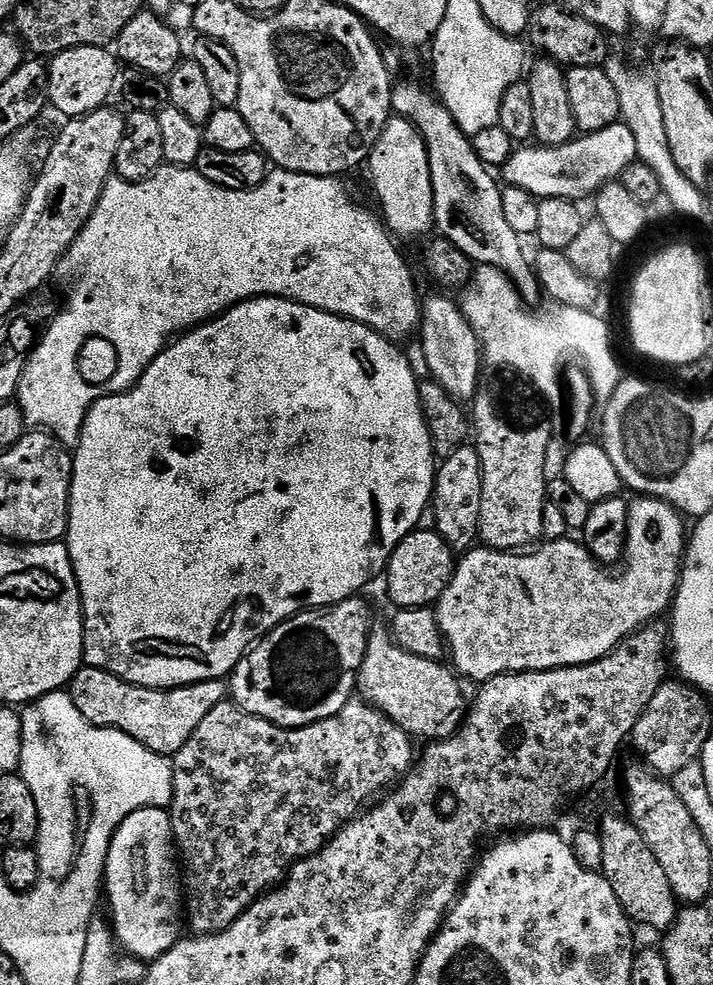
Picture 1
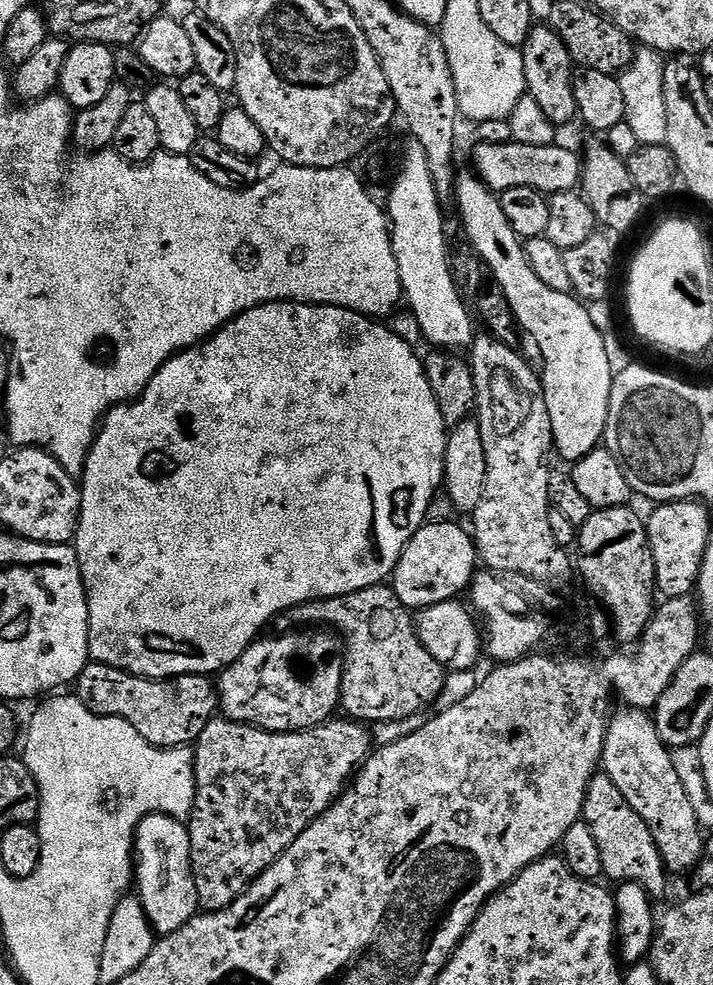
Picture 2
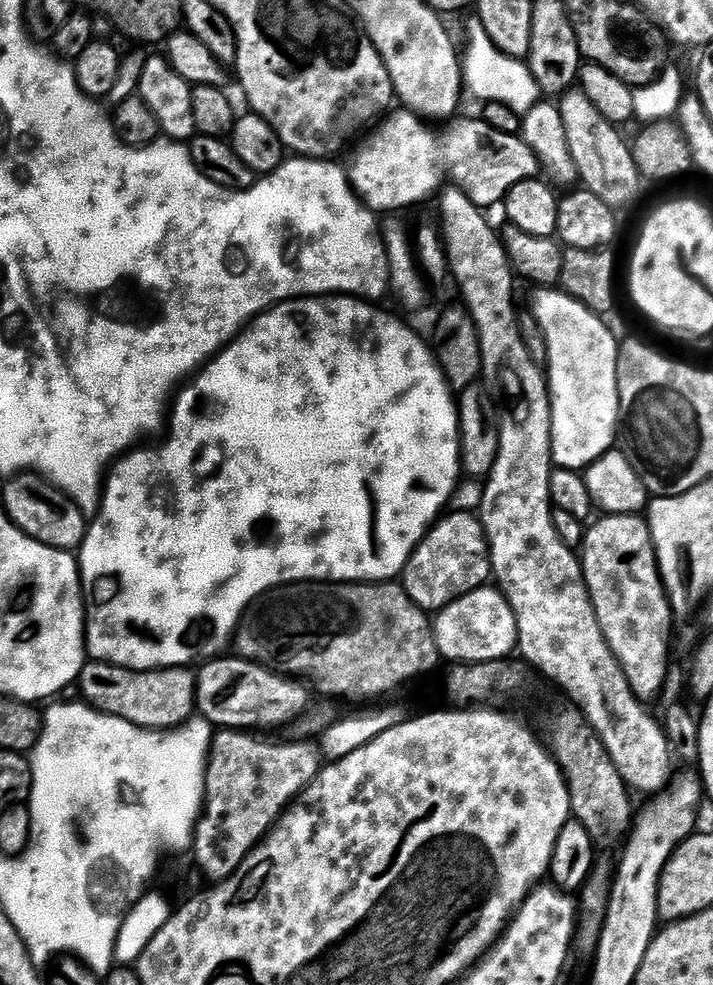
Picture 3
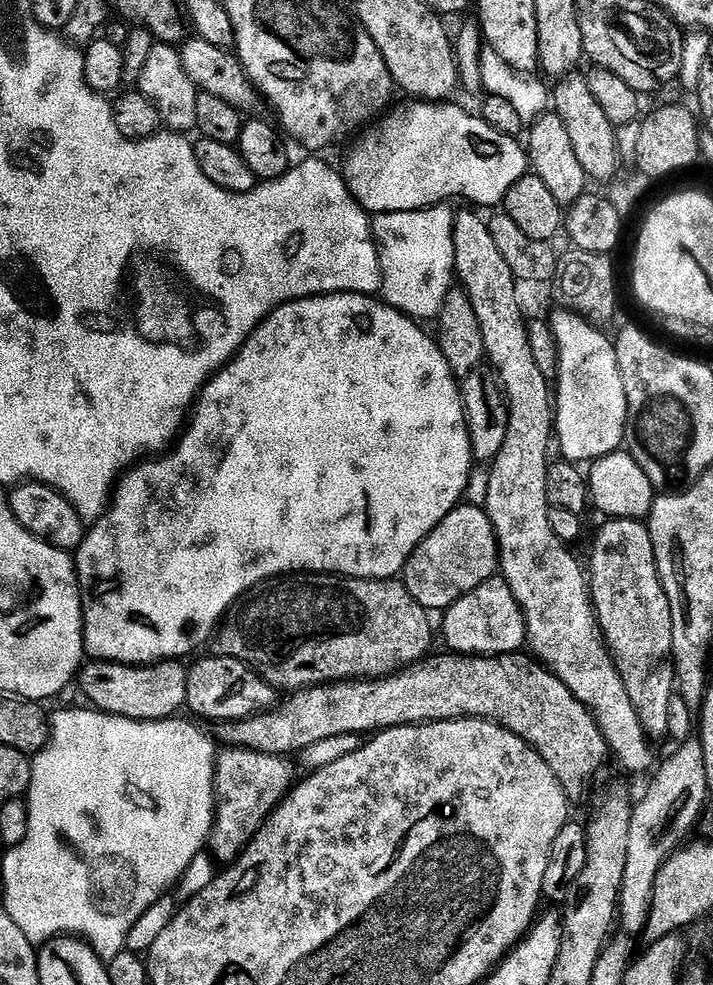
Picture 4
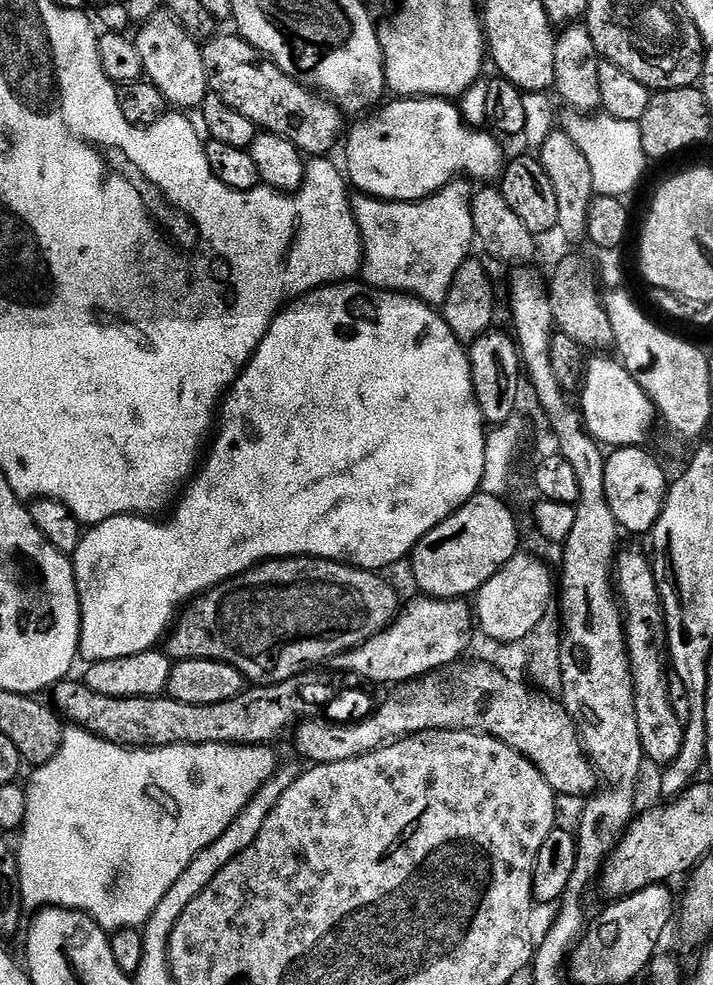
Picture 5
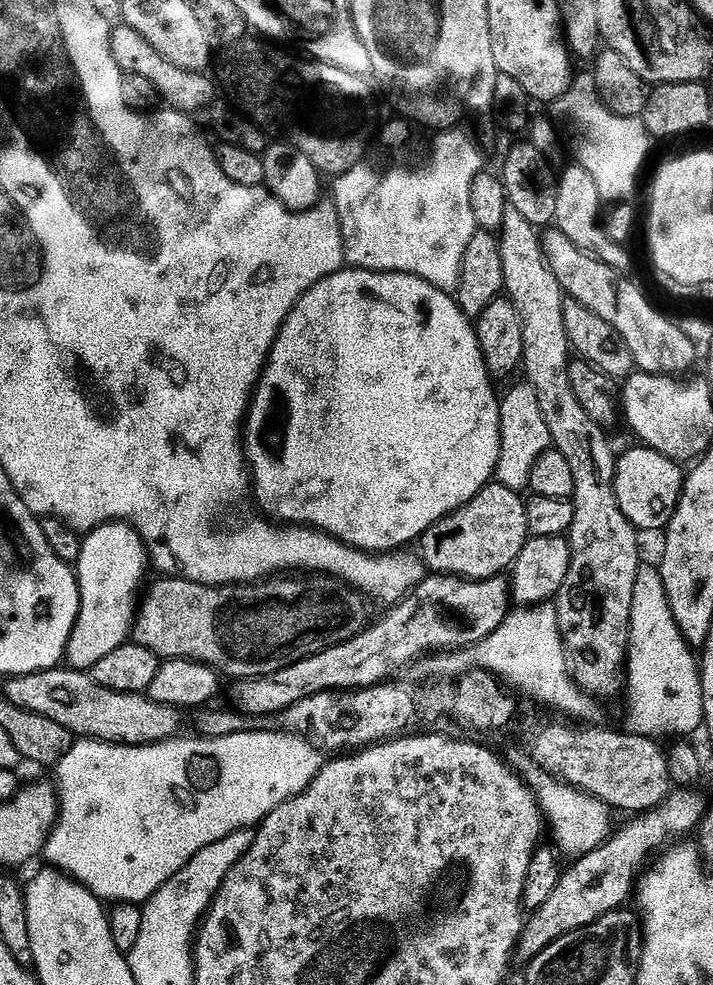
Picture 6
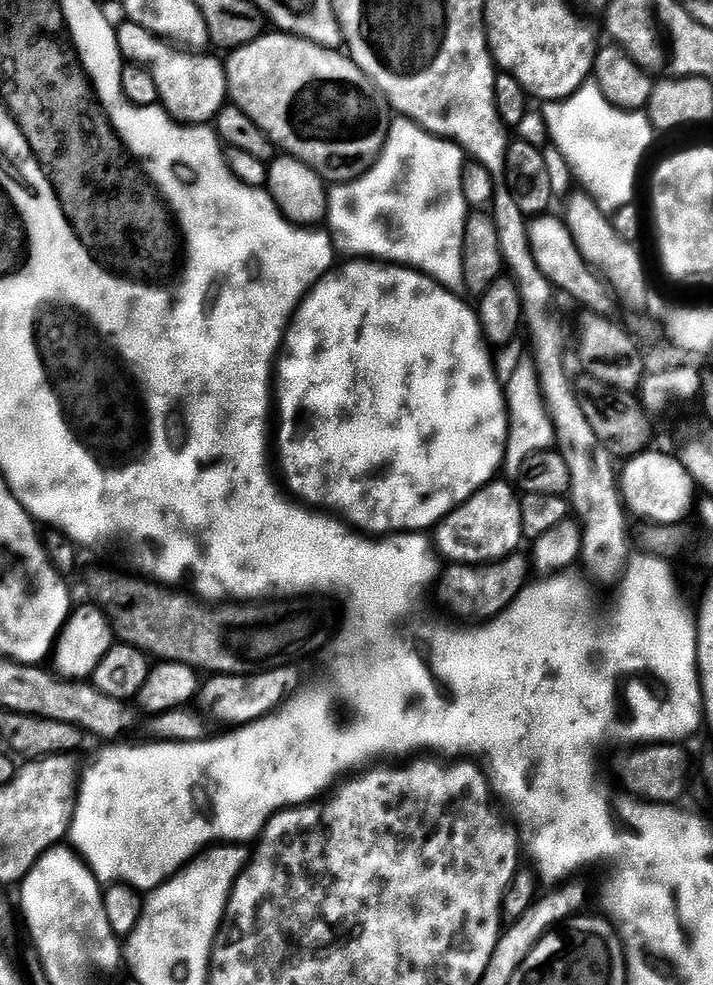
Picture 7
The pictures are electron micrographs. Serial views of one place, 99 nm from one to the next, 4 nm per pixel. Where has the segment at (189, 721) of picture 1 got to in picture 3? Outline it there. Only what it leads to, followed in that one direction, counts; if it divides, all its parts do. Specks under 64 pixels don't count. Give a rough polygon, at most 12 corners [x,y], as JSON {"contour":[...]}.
{"contour":[[85,663],[78,689],[97,712],[171,730],[196,708],[191,667],[139,672]]}

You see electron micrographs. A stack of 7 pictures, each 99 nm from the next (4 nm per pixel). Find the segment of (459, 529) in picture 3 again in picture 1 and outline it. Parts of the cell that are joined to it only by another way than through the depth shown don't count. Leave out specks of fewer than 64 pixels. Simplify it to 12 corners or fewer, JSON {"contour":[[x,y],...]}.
{"contour":[[435,530],[412,532],[386,569],[401,608],[435,605],[458,563]]}

